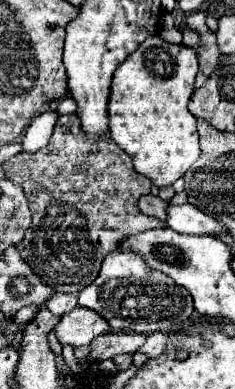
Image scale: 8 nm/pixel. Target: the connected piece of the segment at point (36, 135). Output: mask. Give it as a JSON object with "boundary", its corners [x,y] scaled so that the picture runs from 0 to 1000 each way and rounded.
{"boundary":[[[230,285],[170,290],[128,316],[128,326],[111,332],[111,342],[94,352],[102,388],[170,388],[213,362],[213,347],[221,347],[238,316],[247,316],[247,296]]]}

